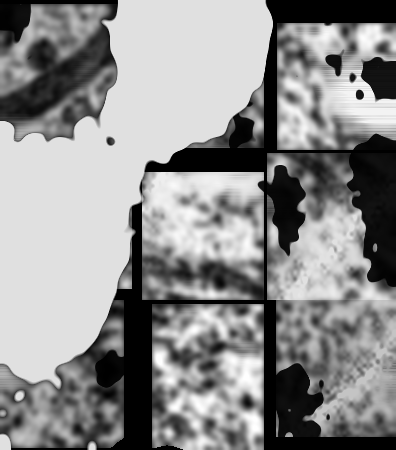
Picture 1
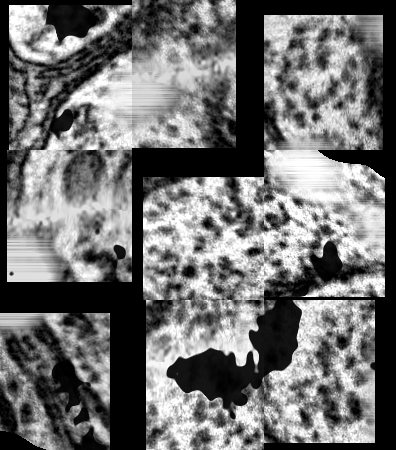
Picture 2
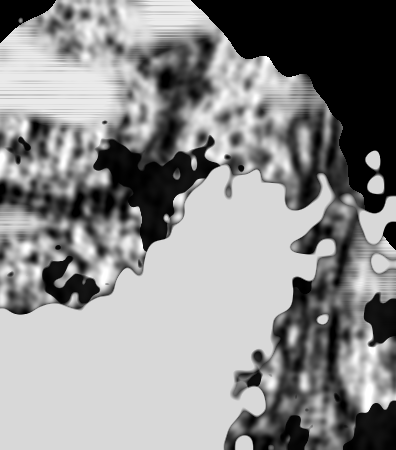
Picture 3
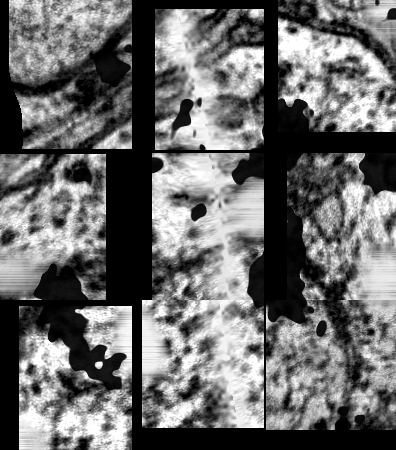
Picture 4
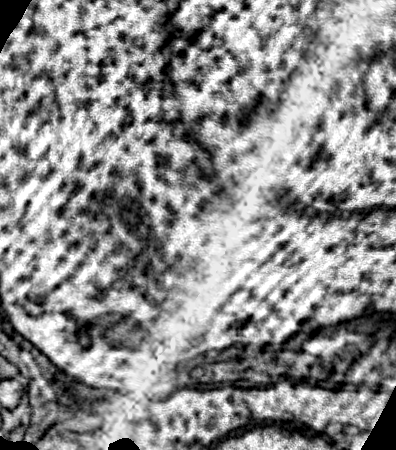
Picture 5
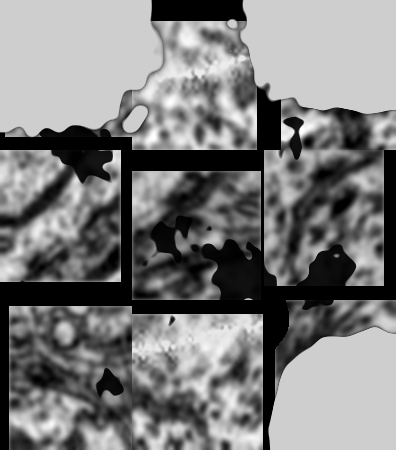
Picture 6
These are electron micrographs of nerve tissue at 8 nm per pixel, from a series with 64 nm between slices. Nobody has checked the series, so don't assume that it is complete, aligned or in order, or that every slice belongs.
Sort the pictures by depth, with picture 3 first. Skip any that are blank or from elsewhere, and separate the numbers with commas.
3, 6, 1, 5, 2, 4

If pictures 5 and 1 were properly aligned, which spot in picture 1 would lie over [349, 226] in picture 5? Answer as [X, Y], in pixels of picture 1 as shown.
[259, 264]

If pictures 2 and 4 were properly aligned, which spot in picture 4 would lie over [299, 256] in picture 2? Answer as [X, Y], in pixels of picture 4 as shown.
[348, 303]

